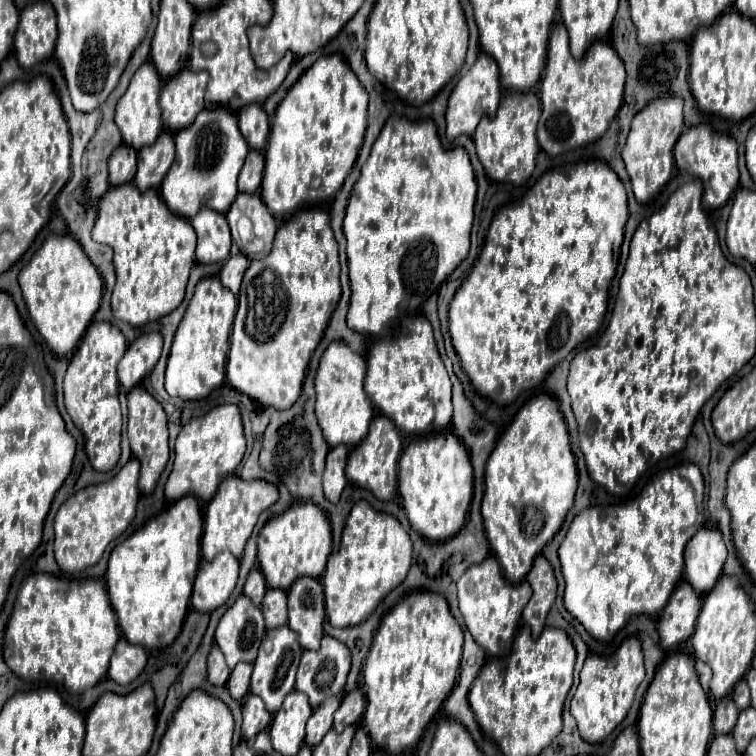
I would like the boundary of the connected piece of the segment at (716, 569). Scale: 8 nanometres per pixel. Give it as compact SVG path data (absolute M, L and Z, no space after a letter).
M699 527L685 549L685 575L689 565L687 581L691 581L693 589L699 595L705 595L713 589L715 581L721 577L725 559L727 549L719 529Z

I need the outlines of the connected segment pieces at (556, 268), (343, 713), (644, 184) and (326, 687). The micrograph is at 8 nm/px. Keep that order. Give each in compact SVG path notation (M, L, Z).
M601 159L573 163L569 167L569 171L561 173L561 175L557 171L545 173L543 177L537 179L537 183L527 191L527 195L521 201L503 207L493 217L487 239L485 239L485 247L479 255L479 261L475 263L469 277L463 281L463 285L455 293L455 297L451 301L451 307L449 307L449 331L451 331L453 347L455 347L455 351L461 359L461 367L465 369L465 373L469 375L473 387L481 395L491 397L493 401L497 401L501 405L511 403L521 391L539 385L559 361L563 361L577 345L581 345L591 335L595 335L595 331L599 329L599 325L603 323L603 317L605 317L607 291L609 291L611 279L613 279L615 269L617 269L619 247L623 243L623 225L627 223L627 217L629 217L629 211L627 211L627 197L625 197L623 183L615 175L615 171Z
M353 689L351 693L343 695L341 707L335 713L333 729L345 729L347 725L359 723L361 715L363 715L363 709L365 709L365 697L363 697L361 689Z
M677 95L649 101L631 123L627 143L623 147L623 163L629 173L637 203L647 203L669 181L673 171L673 145L683 131L683 99Z
M325 635L317 651L303 651L295 689L309 697L311 707L317 707L323 699L343 693L349 667L349 649L341 641Z

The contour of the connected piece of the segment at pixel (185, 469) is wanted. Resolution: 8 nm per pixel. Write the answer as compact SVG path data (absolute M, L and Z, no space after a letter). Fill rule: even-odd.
M219 405L203 417L191 419L175 441L175 463L171 475L165 481L165 497L177 501L187 493L195 493L199 499L209 501L211 493L215 493L215 485L219 485L223 477L237 469L243 453L245 437L241 415L235 405Z

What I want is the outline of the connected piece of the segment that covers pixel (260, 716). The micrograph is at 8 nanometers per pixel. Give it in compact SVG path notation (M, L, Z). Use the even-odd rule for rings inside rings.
M249 693L245 699L243 699L243 737L247 741L255 739L255 733L267 729L271 723L271 713L265 709L261 697Z

